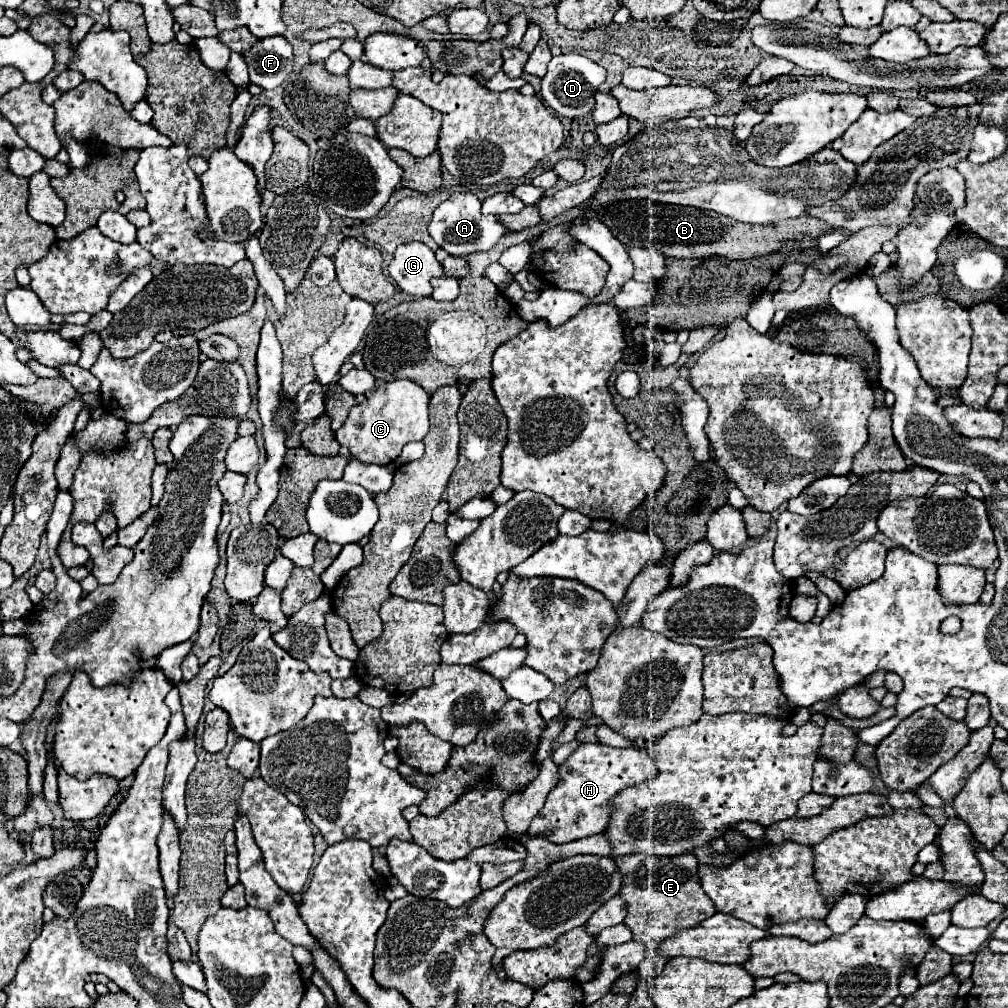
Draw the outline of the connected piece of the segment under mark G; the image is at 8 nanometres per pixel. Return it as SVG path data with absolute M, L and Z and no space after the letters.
M409 242L395 250L389 264L389 276L405 294L423 298L431 294L429 280L443 276L443 268L423 242Z

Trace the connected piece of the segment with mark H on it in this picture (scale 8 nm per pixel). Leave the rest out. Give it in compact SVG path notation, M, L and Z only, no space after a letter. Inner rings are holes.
M579 744L573 754L559 764L559 782L547 796L545 806L533 818L529 836L543 836L549 842L563 844L585 836L601 834L613 814L611 800L625 788L653 780L657 766L647 748L613 748L605 744Z

